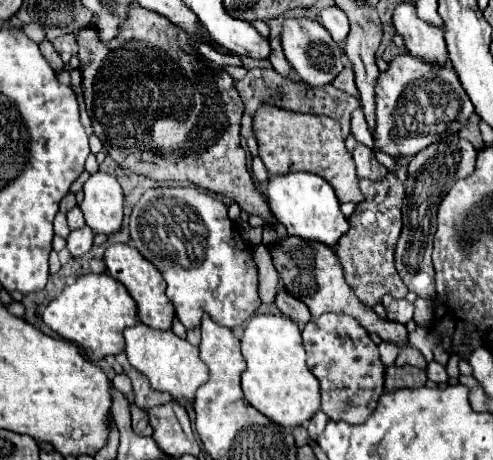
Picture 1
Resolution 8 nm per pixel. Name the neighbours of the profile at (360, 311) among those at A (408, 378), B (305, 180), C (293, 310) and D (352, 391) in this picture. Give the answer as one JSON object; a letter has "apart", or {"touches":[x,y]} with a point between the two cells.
{"A":{"touches":[410,364]},"B":{"touches":[311,240]},"C":{"touches":[298,298]},"D":{"touches":[344,314]}}

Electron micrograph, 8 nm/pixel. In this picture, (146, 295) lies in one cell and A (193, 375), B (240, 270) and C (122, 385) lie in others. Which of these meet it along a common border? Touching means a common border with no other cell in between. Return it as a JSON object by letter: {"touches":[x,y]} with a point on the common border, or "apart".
{"A":{"touches":[152,327]},"B":{"touches":[160,274]},"C":"apart"}

